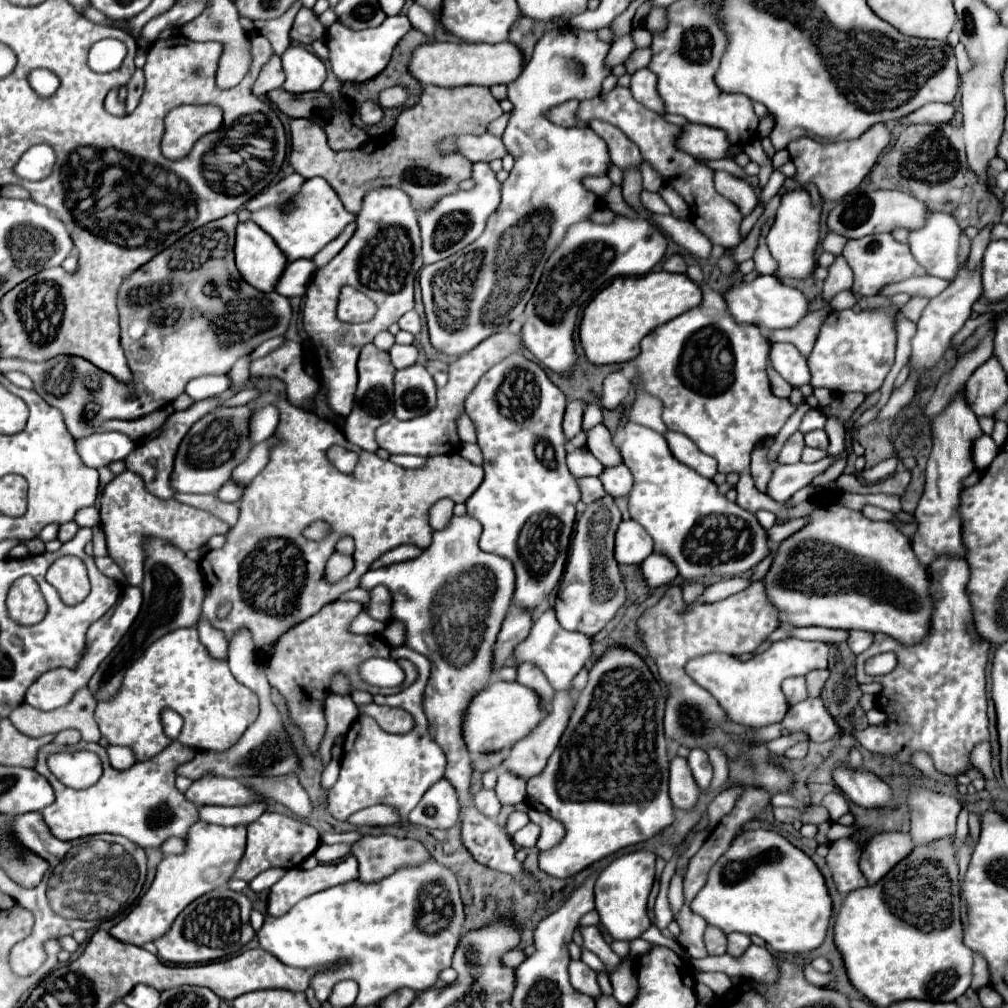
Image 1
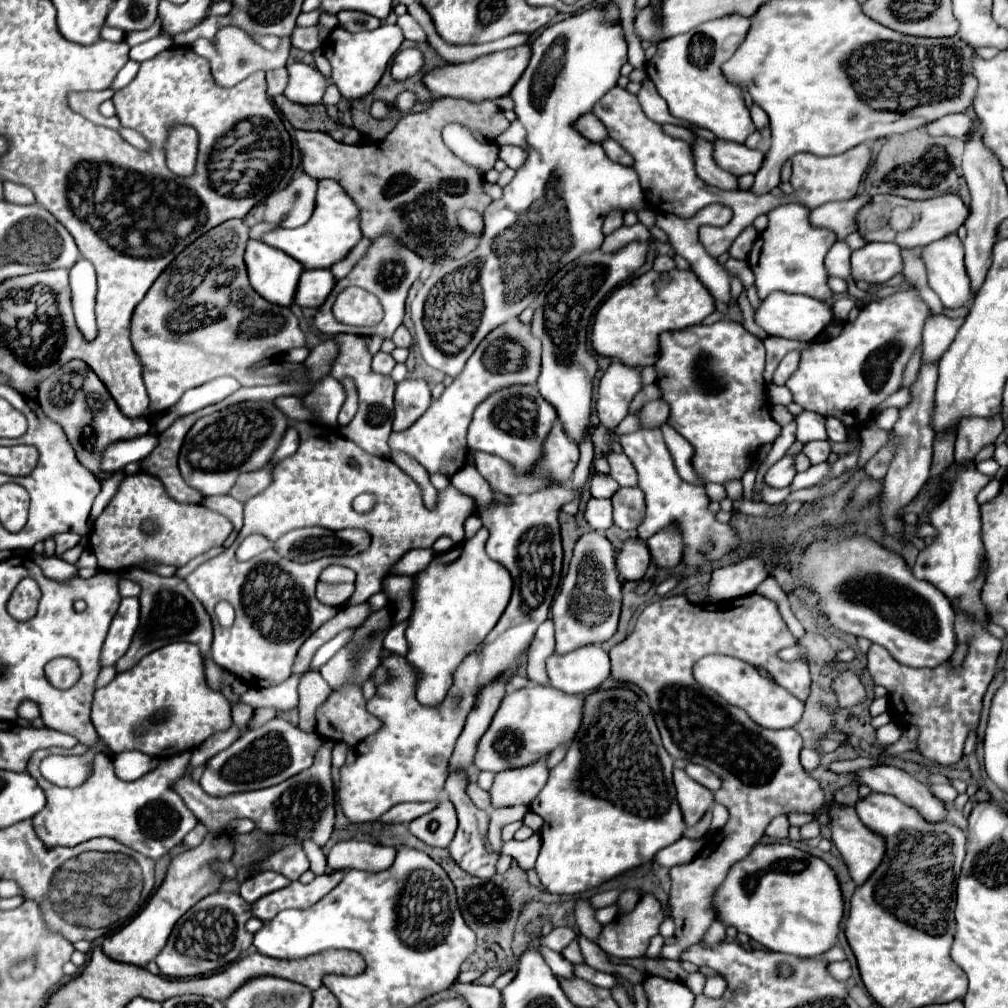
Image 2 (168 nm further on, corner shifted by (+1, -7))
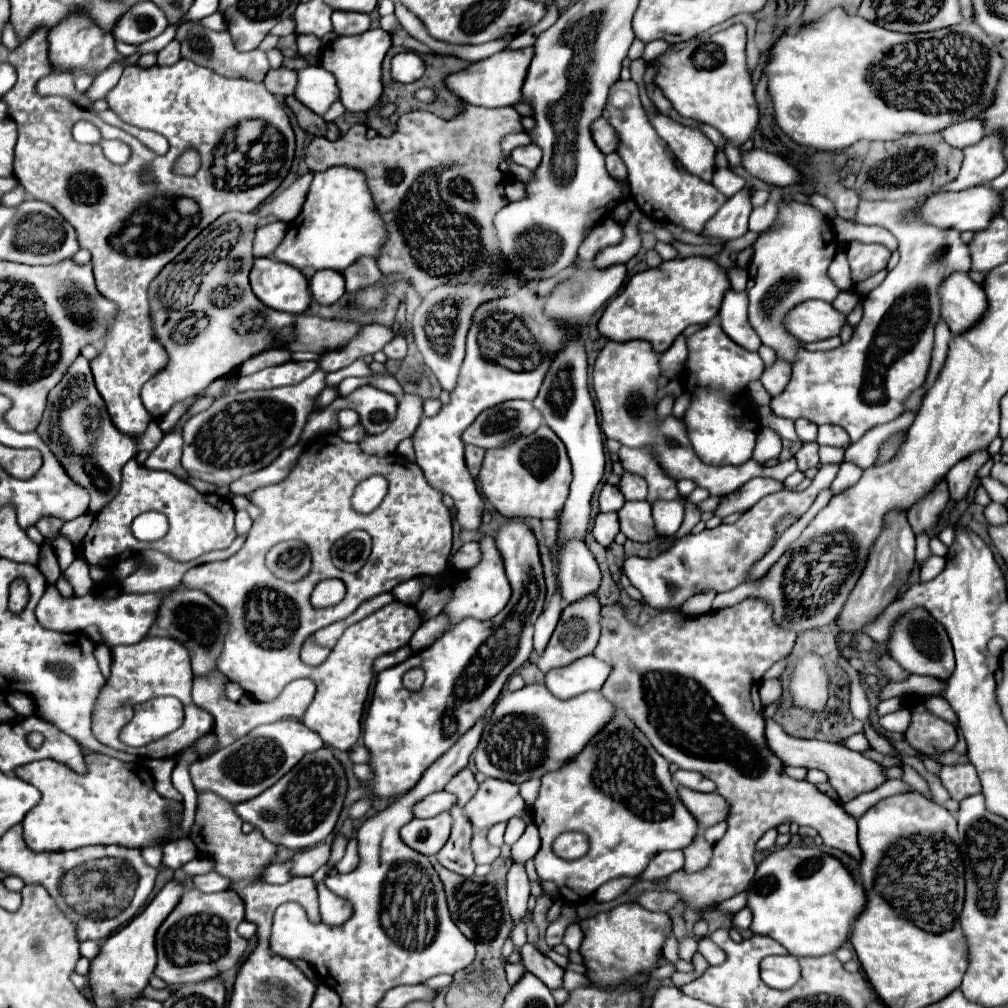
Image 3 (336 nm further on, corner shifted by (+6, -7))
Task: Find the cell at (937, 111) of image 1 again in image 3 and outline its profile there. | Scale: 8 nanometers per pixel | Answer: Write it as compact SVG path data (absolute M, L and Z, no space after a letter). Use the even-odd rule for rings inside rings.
M965 120L959 124L947 126L941 136L945 138L947 144L951 144L955 148L965 148L965 146L977 144L985 136L985 130L979 120Z

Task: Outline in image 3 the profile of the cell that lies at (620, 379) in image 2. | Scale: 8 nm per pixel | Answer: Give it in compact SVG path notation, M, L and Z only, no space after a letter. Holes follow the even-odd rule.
M631 340L631 342L607 342L605 348L599 352L599 358L593 368L593 388L601 412L601 430L607 438L619 440L629 448L653 446L657 450L659 464L665 468L669 476L675 480L689 478L697 482L697 486L709 490L713 496L727 496L741 488L755 476L771 476L775 480L785 480L789 474L797 470L795 458L779 462L771 468L763 468L755 460L747 460L741 466L709 466L703 464L695 452L691 450L687 430L683 420L667 416L661 424L655 422L655 392L657 392L657 378L659 378L659 354L651 350L651 344L645 340Z

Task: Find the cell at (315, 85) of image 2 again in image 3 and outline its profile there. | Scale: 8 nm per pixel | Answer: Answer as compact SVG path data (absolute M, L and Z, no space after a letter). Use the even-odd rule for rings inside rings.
M305 66L297 70L295 96L315 114L323 114L337 98L339 90L335 78L321 66Z

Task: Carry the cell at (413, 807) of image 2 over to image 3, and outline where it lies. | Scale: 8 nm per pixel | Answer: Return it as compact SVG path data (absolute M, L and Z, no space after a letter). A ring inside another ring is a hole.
M441 790L441 792L435 792L435 794L425 796L423 800L419 800L419 804L415 804L415 808L413 808L413 816L415 818L437 816L437 814L449 810L455 802L457 802L457 798L453 794Z

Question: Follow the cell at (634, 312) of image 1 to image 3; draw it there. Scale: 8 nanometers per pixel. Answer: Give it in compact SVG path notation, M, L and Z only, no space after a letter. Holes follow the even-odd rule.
M707 256L675 258L657 268L635 274L627 286L611 298L597 330L611 342L647 340L655 352L665 352L673 340L691 324L707 324L717 316L723 292L729 288L725 270Z

